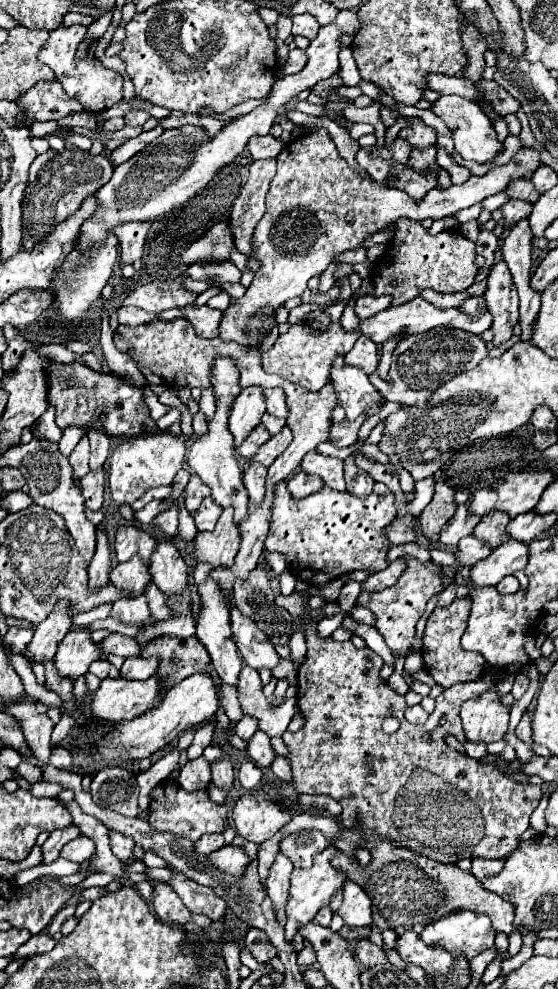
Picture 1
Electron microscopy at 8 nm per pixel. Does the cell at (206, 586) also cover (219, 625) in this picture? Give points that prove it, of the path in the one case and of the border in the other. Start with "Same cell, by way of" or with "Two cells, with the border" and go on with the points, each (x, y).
Same cell, by way of (213, 606)

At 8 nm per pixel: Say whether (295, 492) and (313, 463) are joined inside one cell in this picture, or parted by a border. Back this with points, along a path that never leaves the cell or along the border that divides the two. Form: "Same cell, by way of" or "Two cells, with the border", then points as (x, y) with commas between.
Two cells, with the border (299, 471), (305, 472), (305, 475), (319, 476), (324, 481), (325, 485)

